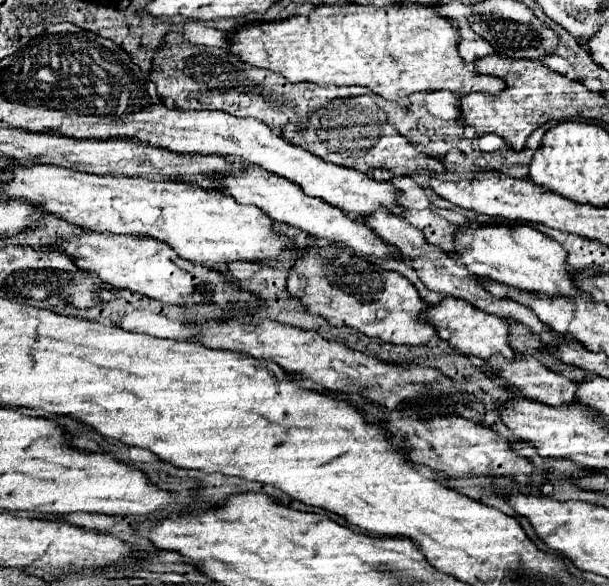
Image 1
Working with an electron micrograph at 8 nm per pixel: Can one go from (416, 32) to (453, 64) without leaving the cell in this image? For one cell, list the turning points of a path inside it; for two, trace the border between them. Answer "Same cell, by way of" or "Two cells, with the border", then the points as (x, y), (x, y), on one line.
Same cell, by way of (439, 47)

